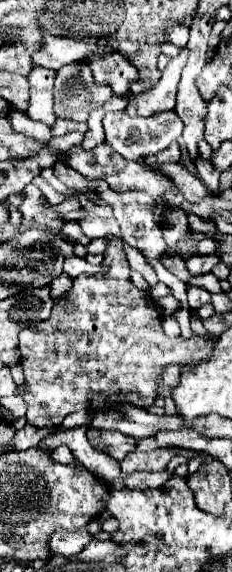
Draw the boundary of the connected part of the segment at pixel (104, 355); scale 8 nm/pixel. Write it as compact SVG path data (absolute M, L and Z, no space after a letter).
M113 238L103 264L109 268L107 276L79 276L73 280L73 290L65 302L73 302L77 310L61 314L65 306L55 306L49 320L19 334L27 384L27 422L35 428L57 426L65 416L79 410L109 412L117 406L117 400L151 408L157 400L157 378L165 366L177 364L189 370L213 352L213 342L201 336L189 340L165 336L153 300L129 280L131 268L121 240Z

